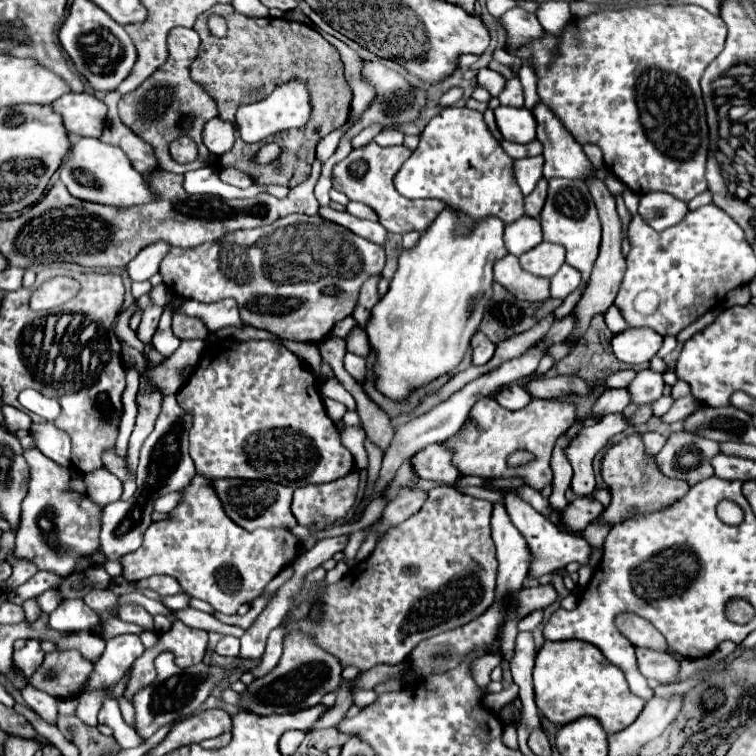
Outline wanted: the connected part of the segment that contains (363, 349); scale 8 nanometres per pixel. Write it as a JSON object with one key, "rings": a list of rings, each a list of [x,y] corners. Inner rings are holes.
{"rings":[[[355,325],[349,335],[345,337],[345,343],[347,343],[347,351],[355,353],[355,355],[361,355],[361,357],[367,357],[369,355],[369,343],[367,343],[367,335],[365,331]]]}

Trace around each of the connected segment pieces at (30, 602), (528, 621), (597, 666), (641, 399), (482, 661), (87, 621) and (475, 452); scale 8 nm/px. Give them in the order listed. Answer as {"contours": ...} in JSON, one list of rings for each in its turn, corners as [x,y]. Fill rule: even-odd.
{"contours":[[[[36,598],[28,599],[23,603],[22,607],[25,613],[25,618],[30,623],[34,622],[41,614]]],[[[537,610],[529,614],[527,617],[518,622],[519,632],[533,631],[541,622],[543,618],[543,611]]],[[[545,641],[535,657],[533,685],[539,711],[557,725],[589,715],[599,719],[607,733],[617,733],[631,725],[645,707],[645,701],[631,693],[621,669],[605,661],[605,655],[595,645],[583,641]]],[[[643,369],[631,381],[627,391],[631,395],[631,403],[649,405],[649,403],[653,403],[655,399],[659,399],[663,395],[663,387],[665,387],[665,383],[663,383],[661,373],[655,373],[651,369]]],[[[485,653],[485,655],[481,655],[481,657],[477,657],[477,659],[473,659],[471,661],[471,665],[469,665],[469,673],[471,673],[471,677],[473,677],[473,681],[479,685],[479,687],[485,687],[491,679],[489,679],[489,673],[491,673],[491,669],[493,667],[497,667],[501,663],[501,657],[497,655],[497,653]]],[[[69,599],[63,601],[61,607],[57,607],[49,619],[57,619],[57,631],[75,629],[75,631],[91,631],[93,625],[97,625],[97,613],[91,613],[91,609],[83,603],[83,599]]],[[[477,401],[471,409],[471,423],[457,435],[449,439],[449,445],[455,449],[453,463],[457,465],[461,475],[477,475],[483,479],[493,477],[525,477],[527,483],[535,489],[543,489],[553,481],[553,473],[549,467],[551,451],[555,441],[573,425],[575,421],[575,405],[559,403],[559,401],[531,401],[521,411],[509,411],[495,401]],[[515,451],[529,451],[533,461],[519,467],[509,467],[507,459]]]]}

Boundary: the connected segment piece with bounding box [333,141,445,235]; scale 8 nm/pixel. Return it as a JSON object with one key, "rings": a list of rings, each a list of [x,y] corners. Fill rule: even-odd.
{"rings":[[[375,141],[353,149],[343,161],[339,161],[333,169],[333,189],[345,193],[351,201],[361,201],[369,205],[379,215],[379,223],[391,233],[407,233],[419,231],[423,233],[437,215],[445,209],[445,205],[437,199],[407,199],[397,193],[393,185],[393,177],[401,169],[403,161],[411,155],[411,151],[403,145],[397,147],[379,147]]]}

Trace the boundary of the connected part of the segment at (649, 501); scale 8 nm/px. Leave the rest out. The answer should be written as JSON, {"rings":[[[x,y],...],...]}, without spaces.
{"rings":[[[641,435],[625,437],[619,445],[613,445],[605,455],[601,469],[603,469],[605,483],[611,487],[611,503],[597,521],[605,521],[611,525],[623,521],[629,513],[637,513],[637,511],[645,513],[645,511],[663,509],[675,503],[677,499],[681,499],[689,491],[689,485],[685,481],[669,479],[657,471],[655,461],[647,459],[643,453]]]}

